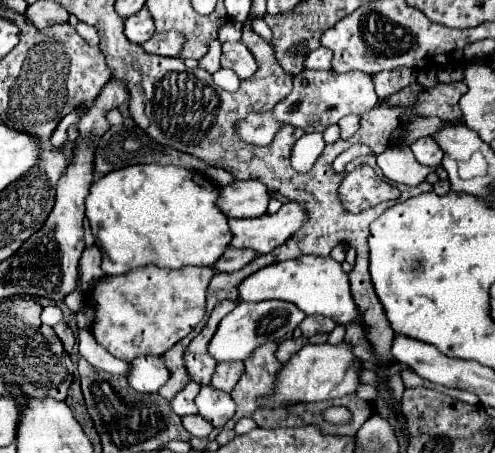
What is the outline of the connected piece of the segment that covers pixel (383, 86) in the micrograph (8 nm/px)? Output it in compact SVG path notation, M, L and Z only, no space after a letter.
M399 68L399 70L393 70L393 72L375 74L373 82L375 82L375 90L377 90L379 100L385 100L387 96L399 92L401 88L411 86L413 78L415 78L415 72L409 70L409 68Z

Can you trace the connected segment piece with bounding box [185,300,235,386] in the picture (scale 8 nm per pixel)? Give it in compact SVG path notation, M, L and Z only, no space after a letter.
M229 300L219 302L215 306L213 314L209 316L205 328L199 332L199 336L193 338L193 342L189 344L189 348L185 352L185 362L187 362L187 370L191 374L191 380L195 380L201 386L207 386L211 382L211 376L213 376L215 366L217 366L217 362L207 354L207 344L213 338L221 318L225 314L229 314L233 308L235 308L235 302L229 302Z

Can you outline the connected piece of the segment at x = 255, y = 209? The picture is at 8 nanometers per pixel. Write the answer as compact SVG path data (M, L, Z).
M235 180L221 188L217 204L229 218L255 218L267 212L269 192L259 180Z

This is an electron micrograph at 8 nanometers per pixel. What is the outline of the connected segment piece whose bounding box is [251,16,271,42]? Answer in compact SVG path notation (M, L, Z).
M251 16L251 26L255 32L259 32L267 42L271 42L271 30L269 26L265 24L265 20L261 16Z

